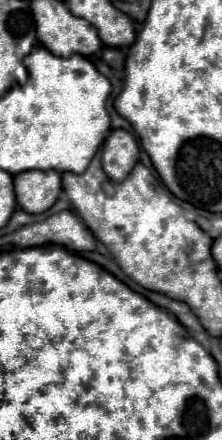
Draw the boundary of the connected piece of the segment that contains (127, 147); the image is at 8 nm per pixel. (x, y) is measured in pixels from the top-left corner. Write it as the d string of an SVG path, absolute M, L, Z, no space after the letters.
M113 130L105 144L103 144L103 154L101 154L101 162L103 162L103 170L107 172L109 178L113 180L123 180L131 168L135 166L139 158L139 146L137 140L133 138L133 134L129 134L127 130Z

